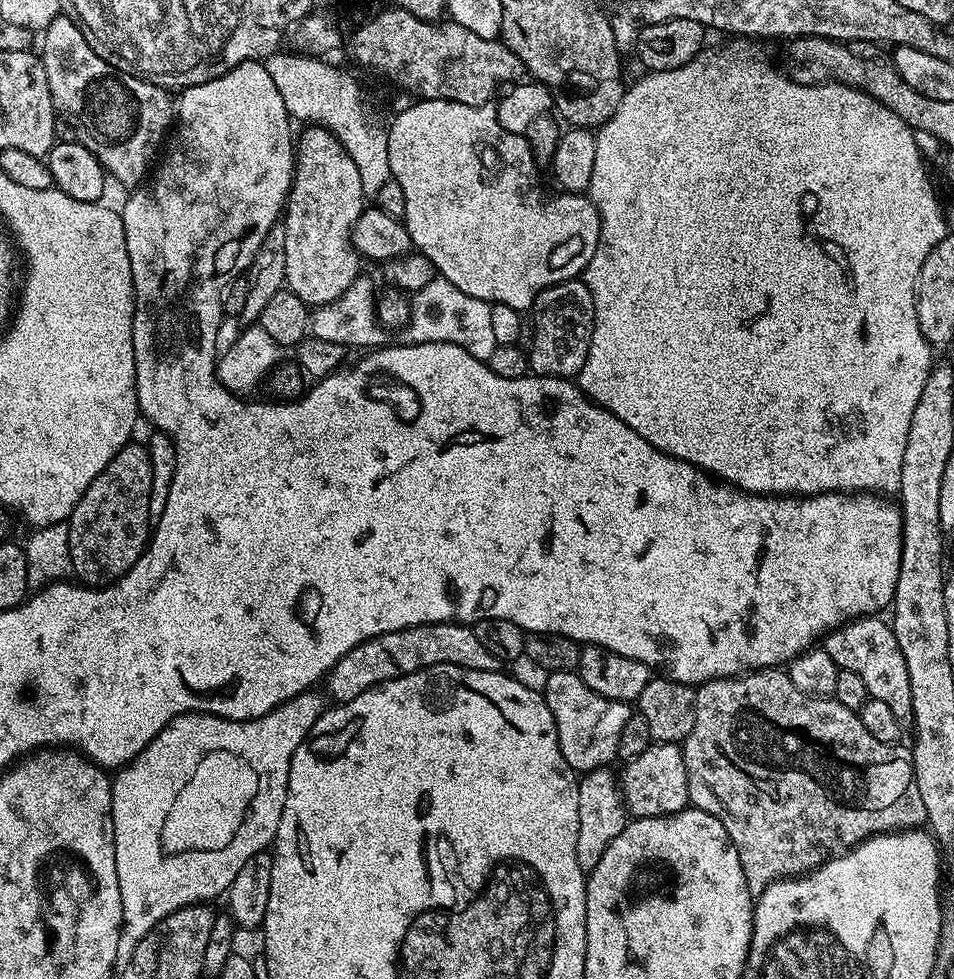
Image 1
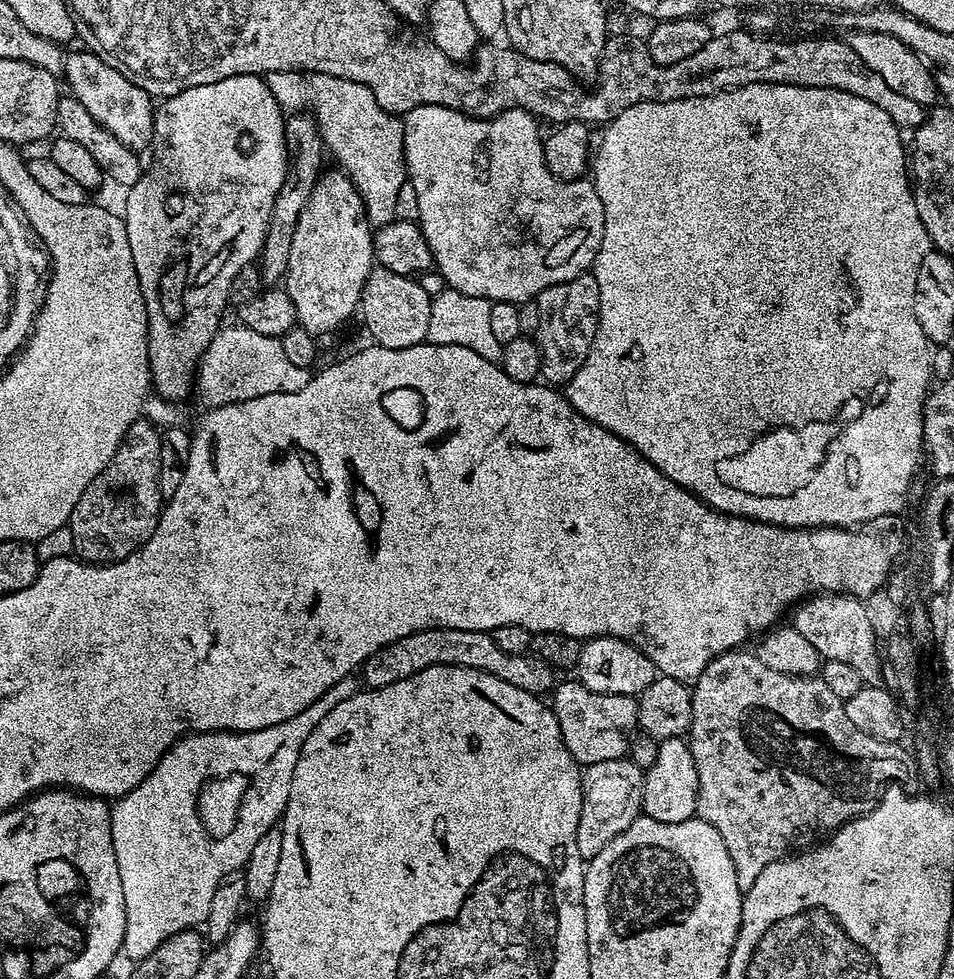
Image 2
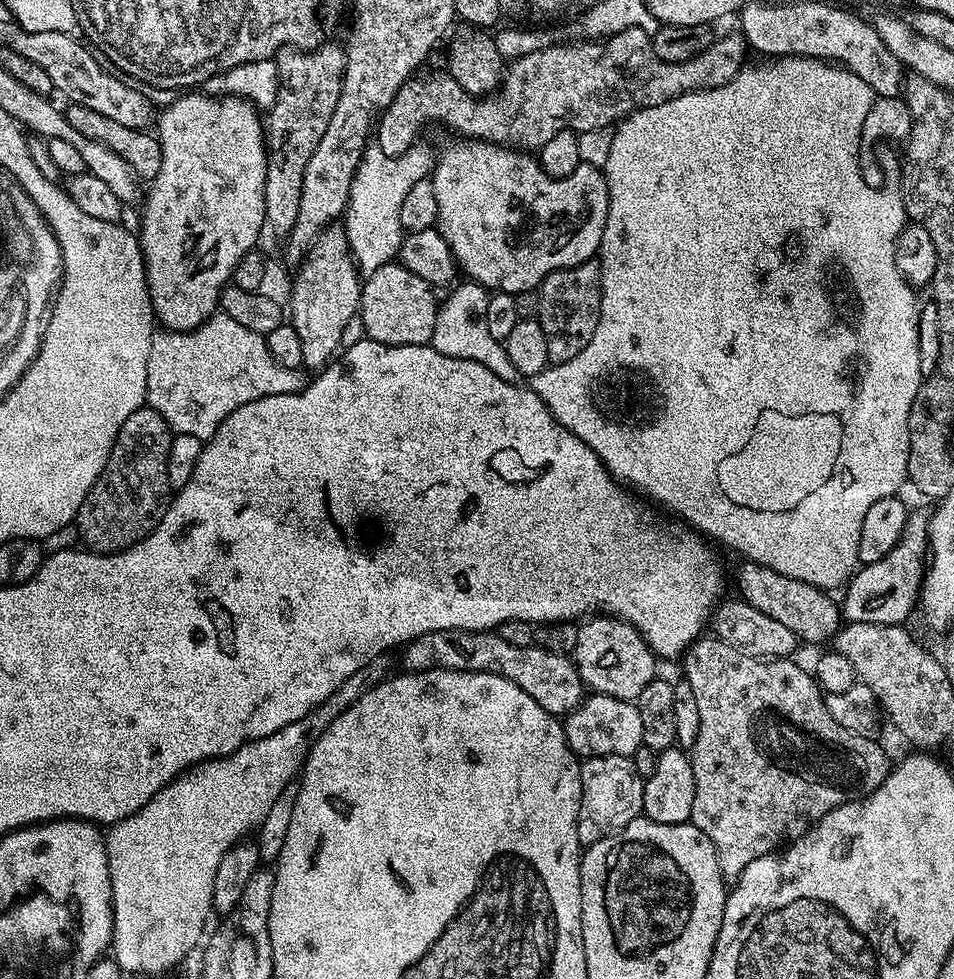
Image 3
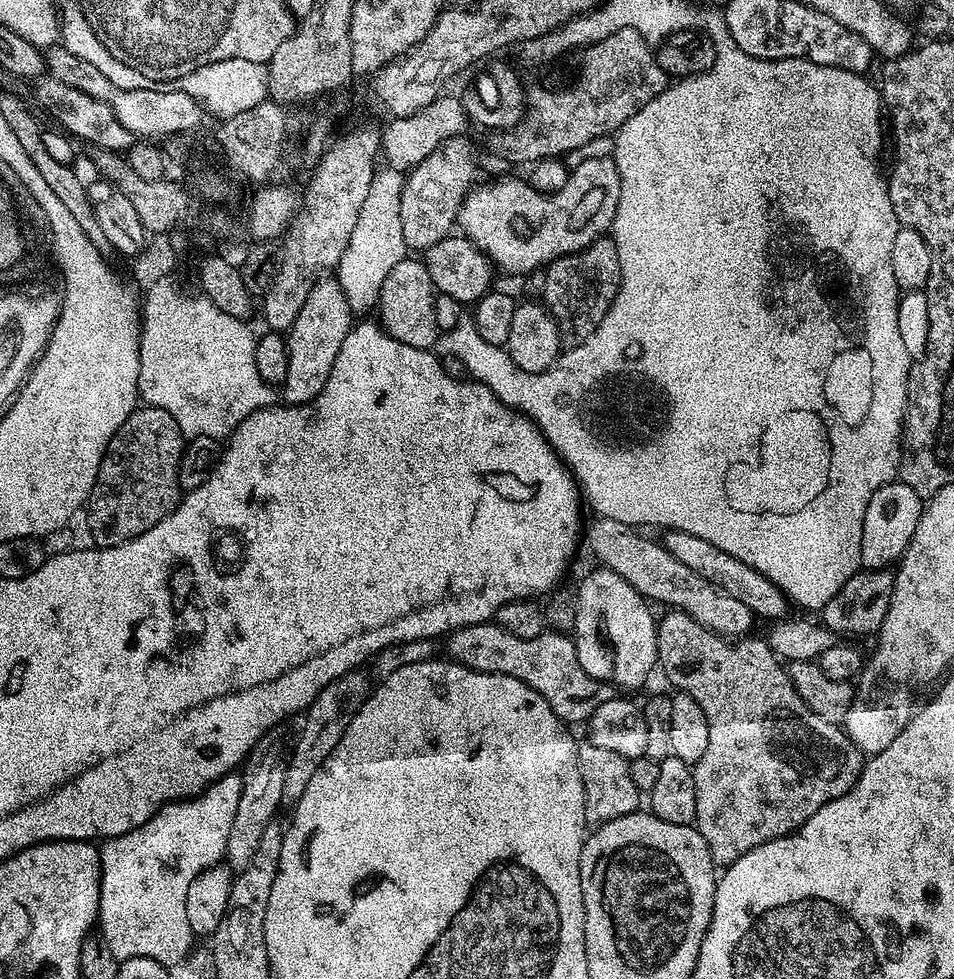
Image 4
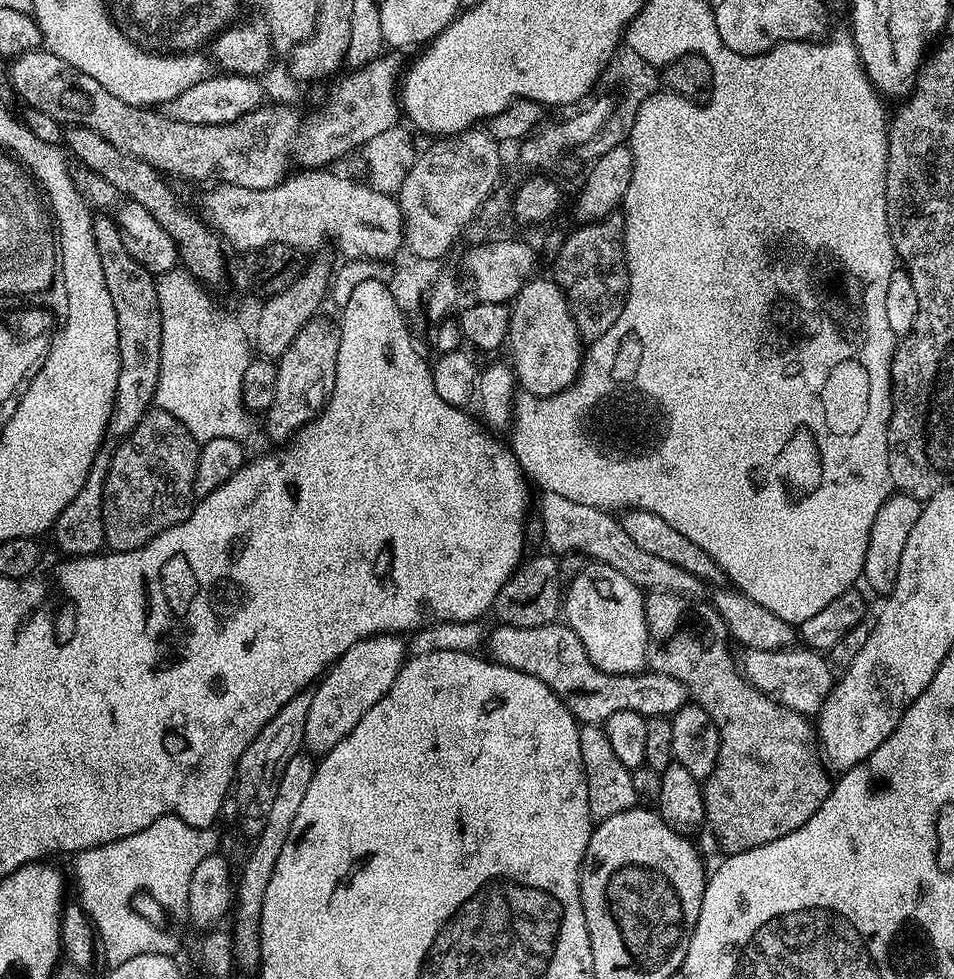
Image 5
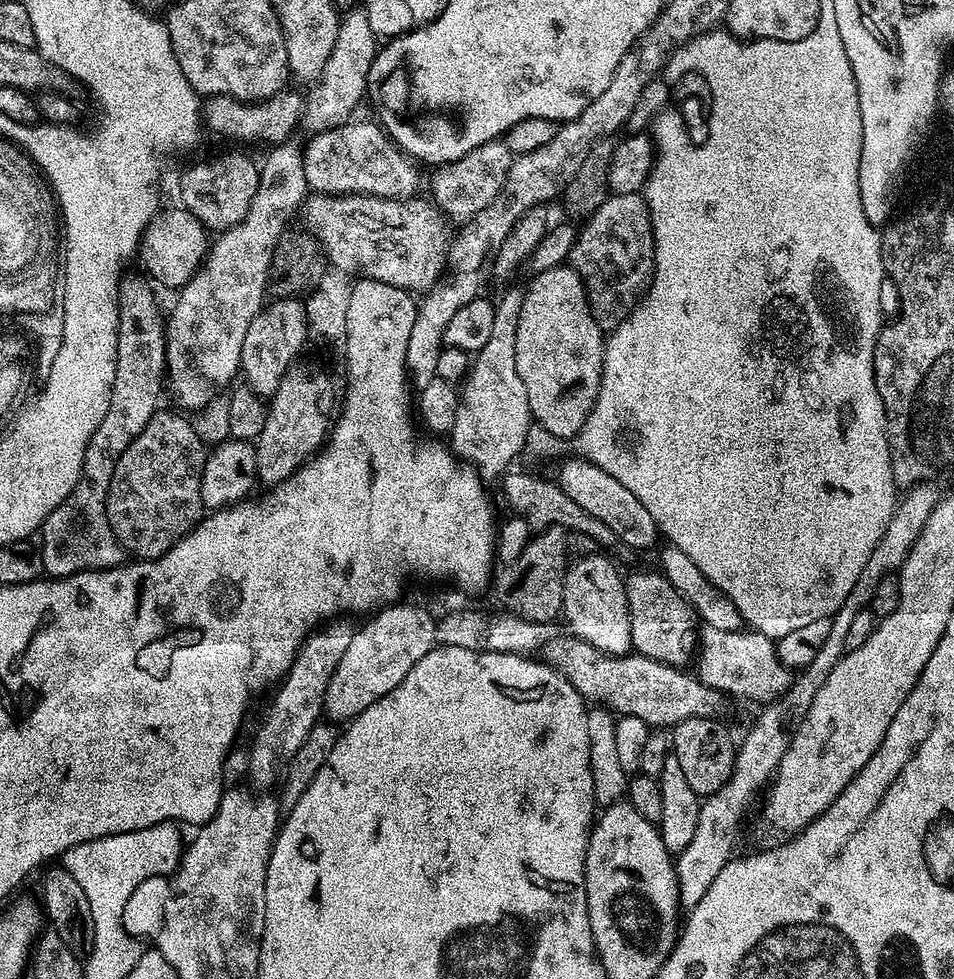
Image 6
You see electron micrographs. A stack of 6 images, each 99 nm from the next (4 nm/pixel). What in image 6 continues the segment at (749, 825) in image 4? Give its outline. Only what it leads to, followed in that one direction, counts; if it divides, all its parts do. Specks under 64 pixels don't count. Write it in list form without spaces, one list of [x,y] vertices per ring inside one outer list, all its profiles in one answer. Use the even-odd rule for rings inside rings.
[[[659,571],[627,573],[624,589],[626,602],[630,610],[630,634],[632,635],[633,649],[646,658],[654,658],[663,664],[687,665],[690,657],[698,648],[698,617],[696,611],[670,586],[670,582]]]

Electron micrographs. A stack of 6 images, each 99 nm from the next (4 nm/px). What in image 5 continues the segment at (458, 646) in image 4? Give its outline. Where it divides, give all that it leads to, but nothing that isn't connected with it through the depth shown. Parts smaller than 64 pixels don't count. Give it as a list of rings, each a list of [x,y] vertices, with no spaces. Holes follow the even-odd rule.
[[[553,622],[537,628],[519,628],[500,624],[491,629],[486,640],[487,651],[495,663],[530,674],[538,682],[546,682],[563,704],[576,715],[580,724],[603,725],[618,710],[634,710],[634,714],[671,718],[682,705],[689,703],[688,688],[678,678],[645,670],[630,674],[603,672],[590,660],[578,634],[567,623]]]

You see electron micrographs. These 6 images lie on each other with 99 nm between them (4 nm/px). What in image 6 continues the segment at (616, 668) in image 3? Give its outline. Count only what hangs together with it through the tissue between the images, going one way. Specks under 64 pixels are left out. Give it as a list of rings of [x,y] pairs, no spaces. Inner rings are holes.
[[[604,554],[582,557],[569,567],[564,579],[563,619],[568,619],[571,635],[585,640],[607,656],[626,656],[633,651],[630,610],[624,589],[625,577]]]

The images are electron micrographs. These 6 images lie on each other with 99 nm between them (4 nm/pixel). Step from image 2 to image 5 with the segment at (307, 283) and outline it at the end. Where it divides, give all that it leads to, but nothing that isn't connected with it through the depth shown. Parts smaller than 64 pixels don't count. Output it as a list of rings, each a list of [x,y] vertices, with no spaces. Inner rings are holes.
[[[313,318],[310,322],[306,322],[306,326],[302,326],[302,330],[298,330],[298,334],[294,337],[294,342],[290,342],[290,346],[286,346],[284,353],[278,357],[278,363],[276,364],[278,386],[274,386],[274,402],[270,406],[268,413],[266,413],[268,436],[270,439],[276,440],[272,442],[291,440],[298,429],[306,427],[315,416],[320,415],[320,412],[327,406],[329,398],[332,397],[334,374],[338,366],[340,329],[333,321],[331,324],[328,320],[320,319]]]

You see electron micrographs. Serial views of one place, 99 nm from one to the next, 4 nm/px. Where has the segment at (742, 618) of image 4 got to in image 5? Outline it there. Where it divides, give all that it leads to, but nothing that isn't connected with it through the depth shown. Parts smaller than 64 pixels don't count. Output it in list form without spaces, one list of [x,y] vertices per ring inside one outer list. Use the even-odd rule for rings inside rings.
[[[545,491],[543,495],[544,497],[540,500],[540,524],[544,527],[544,540],[553,548],[549,548],[553,553],[581,552],[589,561],[614,566],[614,570],[618,570],[618,574],[626,574],[626,578],[630,578],[630,582],[634,582],[639,588],[647,590],[649,593],[651,593],[650,591],[664,592],[663,594],[668,596],[700,598],[696,596],[700,596],[706,591],[702,581],[694,578],[694,574],[686,574],[686,570],[682,570],[682,566],[674,566],[674,562],[665,562],[663,558],[654,558],[654,554],[641,550],[630,539],[630,534],[626,534],[619,519],[611,511],[594,506],[582,506],[582,502],[574,502],[572,497],[562,494]]]

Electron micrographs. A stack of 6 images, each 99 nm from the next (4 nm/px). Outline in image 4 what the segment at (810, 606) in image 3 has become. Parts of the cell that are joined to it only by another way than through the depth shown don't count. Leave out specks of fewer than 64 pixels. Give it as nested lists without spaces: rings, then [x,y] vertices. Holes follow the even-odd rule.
[[[668,530],[663,533],[663,536],[664,549],[674,554],[674,558],[682,562],[682,566],[690,566],[694,574],[706,578],[715,588],[730,594],[730,598],[738,598],[746,602],[746,606],[750,606],[753,617],[760,619],[761,616],[762,619],[768,620],[767,622],[775,622],[789,615],[790,601],[782,589],[774,586],[770,578],[758,574],[758,570],[746,566],[746,562],[726,554],[726,550],[718,550],[718,546],[713,546],[711,542],[705,542],[702,538],[694,538],[694,534],[686,534],[682,530]]]

